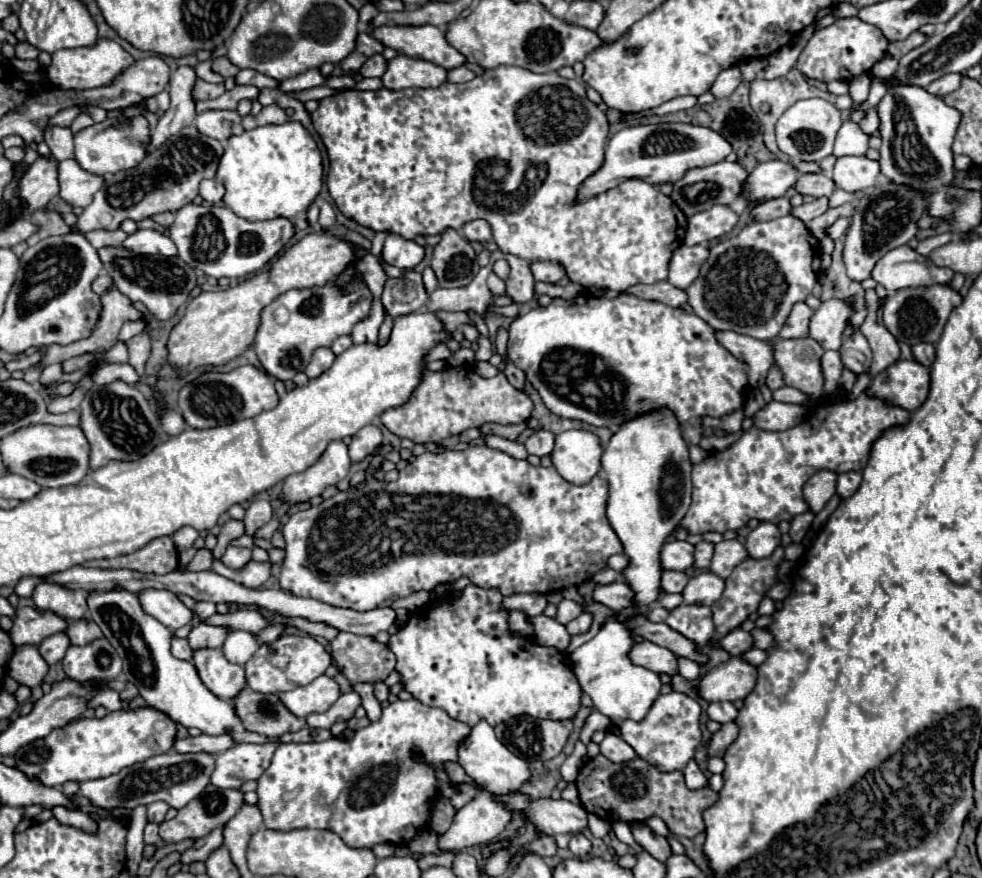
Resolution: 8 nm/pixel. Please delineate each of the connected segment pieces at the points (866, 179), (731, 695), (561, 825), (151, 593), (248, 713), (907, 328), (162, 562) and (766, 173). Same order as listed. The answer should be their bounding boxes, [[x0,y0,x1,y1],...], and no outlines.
[[834,156,880,192],[700,656,756,702],[498,794,588,834],[138,590,194,630],[232,688,306,738],[882,284,962,346],[84,536,178,574],[744,160,800,202]]

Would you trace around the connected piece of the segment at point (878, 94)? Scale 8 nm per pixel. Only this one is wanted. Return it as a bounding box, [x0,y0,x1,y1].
[862,80,886,110]

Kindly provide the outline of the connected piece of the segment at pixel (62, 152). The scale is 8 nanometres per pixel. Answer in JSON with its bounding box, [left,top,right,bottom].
[44,128,74,160]

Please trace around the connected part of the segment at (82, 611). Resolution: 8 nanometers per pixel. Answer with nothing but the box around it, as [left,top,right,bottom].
[32,582,86,620]

